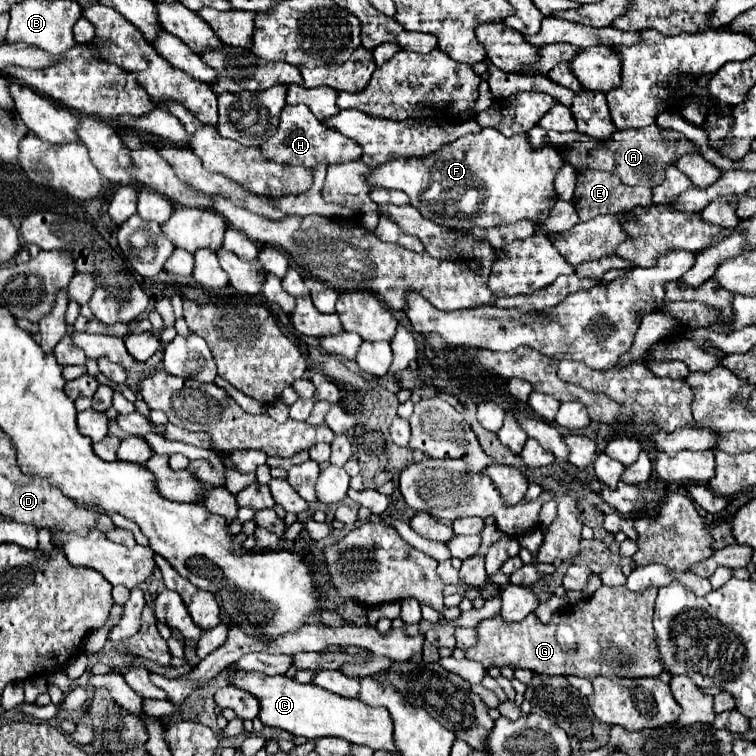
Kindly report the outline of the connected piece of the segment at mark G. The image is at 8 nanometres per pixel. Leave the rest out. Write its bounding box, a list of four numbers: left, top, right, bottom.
[465,586,663,678]

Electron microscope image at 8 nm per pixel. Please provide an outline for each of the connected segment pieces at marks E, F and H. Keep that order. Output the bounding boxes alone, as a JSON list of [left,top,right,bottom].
[[571,170,653,222],[367,128,563,230],[261,104,361,166]]

